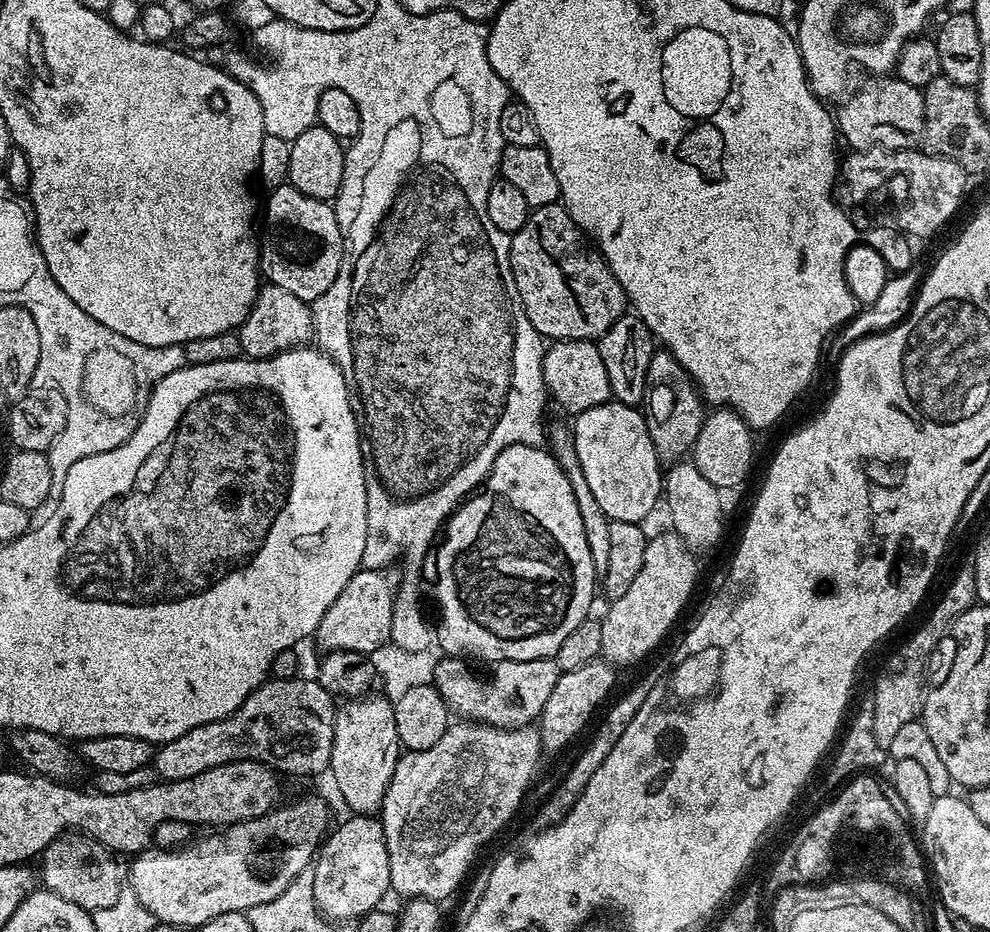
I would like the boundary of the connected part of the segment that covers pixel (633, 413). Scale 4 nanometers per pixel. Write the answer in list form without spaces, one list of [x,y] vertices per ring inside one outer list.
[[[609,402],[585,412],[575,413],[574,420],[576,424],[571,425],[572,440],[575,442],[578,462],[582,466],[582,474],[586,474],[586,482],[590,485],[590,491],[594,493],[598,506],[602,506],[609,520],[635,524],[644,522],[655,510],[656,503],[660,504],[662,500],[662,462],[654,450],[654,442],[650,438],[643,411],[630,404]]]

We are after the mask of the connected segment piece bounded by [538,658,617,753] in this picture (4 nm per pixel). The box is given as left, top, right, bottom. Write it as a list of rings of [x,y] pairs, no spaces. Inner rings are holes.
[[[597,658],[586,666],[578,666],[578,670],[560,673],[558,686],[554,686],[550,698],[546,698],[546,706],[540,712],[538,721],[540,743],[545,753],[562,751],[587,726],[592,711],[604,699],[607,701],[613,695],[612,687],[616,684],[616,672],[617,669],[607,660]]]

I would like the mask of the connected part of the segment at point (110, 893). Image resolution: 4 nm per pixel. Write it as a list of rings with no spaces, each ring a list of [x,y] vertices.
[[[73,830],[59,836],[54,842],[50,842],[50,846],[44,848],[38,860],[38,872],[47,891],[93,913],[106,910],[106,906],[114,906],[114,902],[118,902],[120,893],[126,887],[125,881],[120,881],[120,864],[115,859],[119,860],[105,844],[92,836],[84,835],[83,832]]]

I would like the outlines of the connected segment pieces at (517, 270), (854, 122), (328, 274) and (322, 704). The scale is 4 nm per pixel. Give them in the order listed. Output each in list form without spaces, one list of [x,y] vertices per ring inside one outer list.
[[[563,203],[531,209],[522,230],[511,233],[510,266],[530,326],[549,341],[599,341],[629,307],[618,278],[599,251],[586,243]]]
[[[898,78],[869,80],[872,81],[857,96],[849,95],[839,105],[840,113],[838,111],[835,113],[834,119],[843,143],[845,140],[850,146],[849,149],[858,152],[875,148],[885,148],[887,152],[915,149],[924,138],[923,91],[910,86],[910,82],[902,82]]]
[[[285,182],[279,188],[273,188],[267,193],[268,209],[263,209],[262,220],[268,223],[268,229],[263,229],[260,245],[260,270],[263,279],[274,286],[282,286],[282,290],[290,290],[290,294],[306,301],[314,301],[330,286],[334,286],[334,278],[338,278],[340,267],[344,261],[344,239],[338,226],[335,207],[329,201],[310,198],[302,194],[302,190],[293,188]]]
[[[315,678],[304,679],[269,679],[254,689],[246,702],[242,702],[242,706],[234,710],[234,714],[206,726],[194,726],[194,730],[182,734],[182,738],[174,738],[159,745],[154,752],[155,775],[164,782],[185,780],[194,778],[194,774],[202,774],[202,770],[214,770],[214,766],[226,766],[239,760],[253,760],[266,765],[277,774],[285,772],[288,776],[316,776],[319,772],[327,773],[332,763],[334,722],[338,704],[333,693],[327,692]]]

